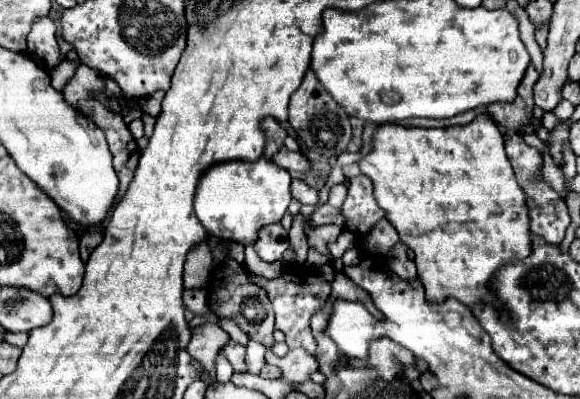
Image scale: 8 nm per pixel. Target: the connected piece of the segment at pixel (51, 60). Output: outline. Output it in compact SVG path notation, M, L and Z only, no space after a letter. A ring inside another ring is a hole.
M48 16L38 18L34 22L32 32L28 34L26 54L48 74L52 74L56 66L62 62L58 40L56 40L56 26Z

